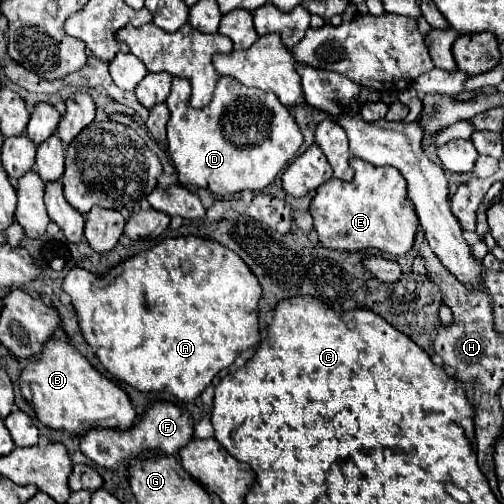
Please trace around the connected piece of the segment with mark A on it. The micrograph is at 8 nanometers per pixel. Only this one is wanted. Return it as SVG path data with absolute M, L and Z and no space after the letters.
M194 235L164 239L158 247L118 263L102 277L96 277L88 269L72 269L62 289L72 299L82 337L94 349L106 371L140 391L168 391L180 401L190 403L218 371L230 367L242 351L260 343L260 283L234 251L212 239Z

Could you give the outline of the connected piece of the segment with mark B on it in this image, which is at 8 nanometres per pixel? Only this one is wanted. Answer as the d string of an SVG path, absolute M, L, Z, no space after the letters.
M50 337L38 357L30 357L18 385L40 423L50 429L64 429L78 435L94 427L128 429L136 419L136 411L124 389L94 369L68 341L58 337Z

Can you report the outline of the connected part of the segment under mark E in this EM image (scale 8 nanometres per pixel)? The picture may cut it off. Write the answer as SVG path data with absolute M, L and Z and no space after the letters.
M356 157L350 159L350 167L354 169L352 181L328 179L310 203L320 243L330 249L378 249L390 255L406 255L414 245L418 215L406 197L404 177L394 167L376 167Z

